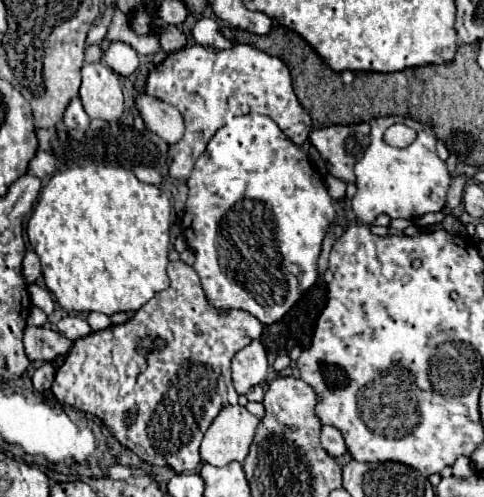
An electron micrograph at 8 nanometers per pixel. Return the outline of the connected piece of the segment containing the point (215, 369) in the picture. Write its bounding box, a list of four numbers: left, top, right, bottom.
[51,261,263,471]

